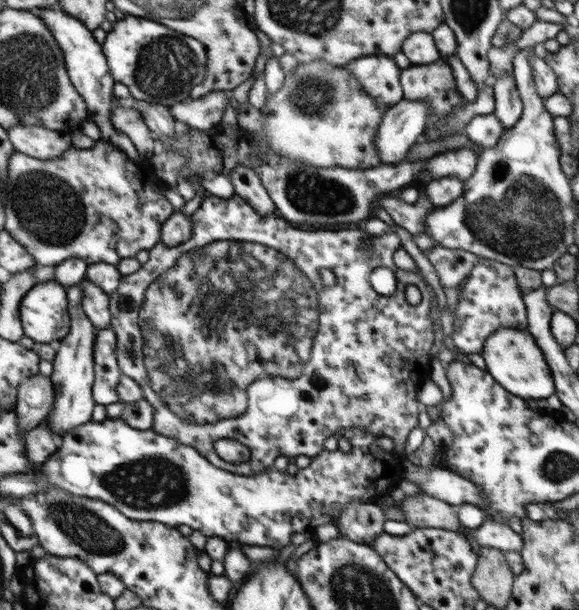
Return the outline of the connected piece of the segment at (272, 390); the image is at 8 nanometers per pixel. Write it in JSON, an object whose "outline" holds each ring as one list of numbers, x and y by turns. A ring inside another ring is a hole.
{"outline":[[236,193,227,199,207,194,196,212,190,217,193,223,190,240,176,247,166,247,166,245,158,244,149,251,150,260,144,263,136,273,124,276,118,289,116,289,116,293,109,297,109,309,112,315,110,327,115,331,117,339,117,364,124,376,130,377,140,385,143,398,153,407,152,429,160,434,165,434,166,437,177,439,182,445,197,449,197,452,201,453,212,465,236,475,254,475,265,471,273,465,274,460,279,455,288,457,290,455,307,455,313,458,325,450,324,442,327,437,348,427,367,429,367,431,377,435,378,438,390,437,395,445,393,452,400,454,402,458,405,457,408,434,419,425,420,407,416,389,420,387,424,379,428,379,431,372,430,349,434,345,435,331,432,329,430,314,432,313,432,300,436,298,436,295,431,287,426,287,424,283,420,282,416,271,404,271,404,269,399,269,394,264,394,252,401,246,397,234,386,233,382,234,382,237,369,235,372,239,372,249,364,251,364,249,360,249,360,239,366,233,361,228,358,230,334,231,298,229,297,226,292,225,276,212,268,212,262,215],[374,268,388,268,394,271,397,280,396,292,390,296,382,296,372,289,369,278],[321,269,328,269,334,273,334,286,324,286,322,284,319,277],[410,284,419,287,421,293,419,305,410,305,406,302,405,286],[284,355,290,355,290,361,284,361],[262,363,272,363,272,365,268,365,272,375,278,375,274,367,302,367,302,369,280,369,282,377,288,377,288,379,266,377,266,379,256,381,264,373],[254,381,256,381,256,385,254,385,256,395,254,395,254,407,252,407,254,411,250,411,248,409,249,399,246,399,246,387],[217,439,236,439,236,441,240,441,250,450,250,459,246,462,226,462,214,450,214,441]]}

